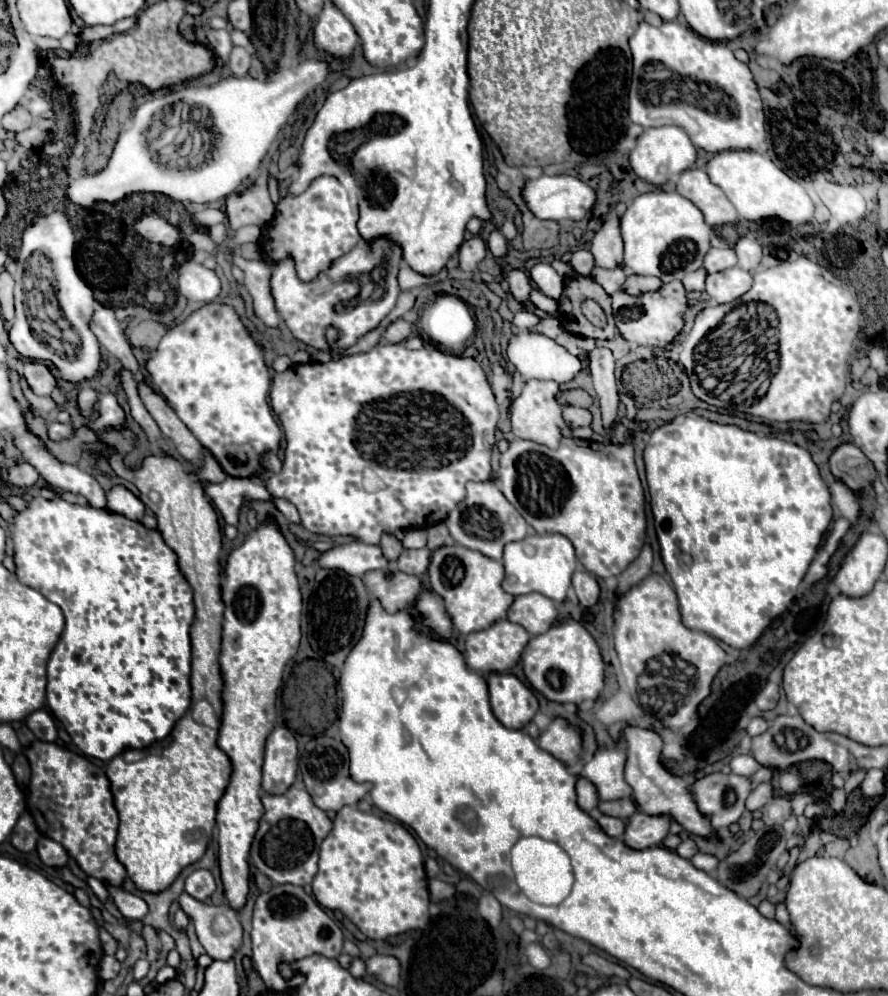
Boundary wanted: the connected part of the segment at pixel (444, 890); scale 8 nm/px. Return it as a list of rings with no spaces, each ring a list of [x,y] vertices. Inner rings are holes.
[[[435,877],[435,879],[429,879],[429,893],[431,893],[431,901],[441,901],[451,897],[455,893],[455,887]]]

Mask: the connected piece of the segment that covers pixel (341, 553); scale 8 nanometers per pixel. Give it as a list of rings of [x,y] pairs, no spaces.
[[[349,541],[345,545],[331,547],[323,551],[315,563],[323,569],[343,569],[355,577],[363,577],[369,571],[389,567],[381,553],[381,547],[365,545],[361,541]]]

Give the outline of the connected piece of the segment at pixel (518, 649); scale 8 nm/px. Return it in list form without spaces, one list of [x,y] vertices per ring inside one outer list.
[[[501,619],[489,629],[467,635],[467,665],[479,673],[505,673],[521,659],[529,639],[529,633],[521,625]]]

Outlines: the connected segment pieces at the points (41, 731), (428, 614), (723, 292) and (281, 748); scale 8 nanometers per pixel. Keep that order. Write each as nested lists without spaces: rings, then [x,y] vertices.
[[[39,709],[27,717],[27,727],[35,733],[37,739],[41,741],[55,741],[57,739],[57,727],[53,717],[49,715],[47,709]]]
[[[423,593],[419,599],[417,599],[417,611],[423,615],[425,623],[431,627],[431,631],[437,635],[437,637],[449,637],[451,631],[453,631],[453,623],[449,619],[449,615],[445,613],[445,607],[443,607],[443,601],[439,595],[435,593]]]
[[[731,267],[721,273],[707,275],[705,291],[717,303],[731,303],[731,301],[739,299],[743,293],[747,293],[751,289],[751,283],[753,283],[751,273],[747,273],[739,267]]]
[[[275,727],[267,737],[263,763],[265,793],[285,793],[297,775],[297,741],[287,727]]]

